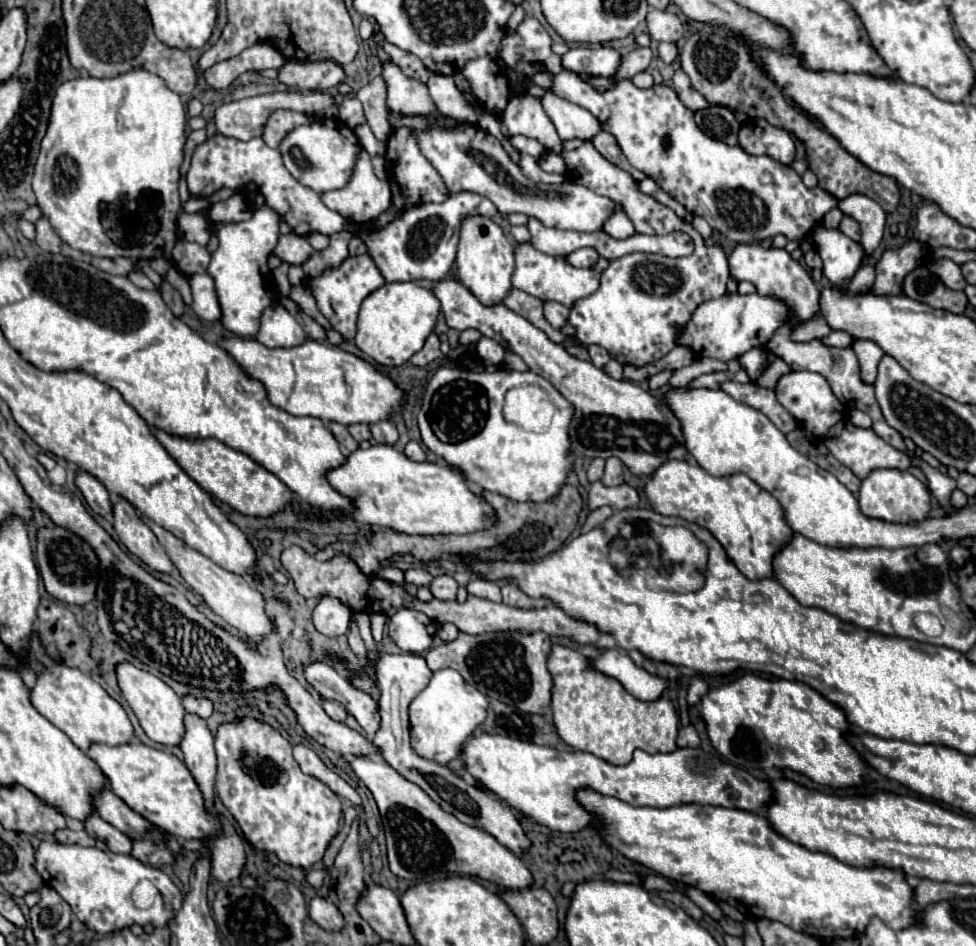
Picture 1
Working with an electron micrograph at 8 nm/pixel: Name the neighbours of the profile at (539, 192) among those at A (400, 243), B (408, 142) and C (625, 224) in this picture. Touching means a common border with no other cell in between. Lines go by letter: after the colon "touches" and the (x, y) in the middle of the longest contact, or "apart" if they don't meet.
A: touches (480, 195)
B: touches (431, 163)
C: touches (608, 218)

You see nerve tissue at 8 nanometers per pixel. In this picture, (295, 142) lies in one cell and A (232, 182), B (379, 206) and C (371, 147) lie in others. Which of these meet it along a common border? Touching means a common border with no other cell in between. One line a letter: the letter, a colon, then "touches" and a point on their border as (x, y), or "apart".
A: touches (293, 176)
B: touches (349, 179)
C: touches (357, 140)

